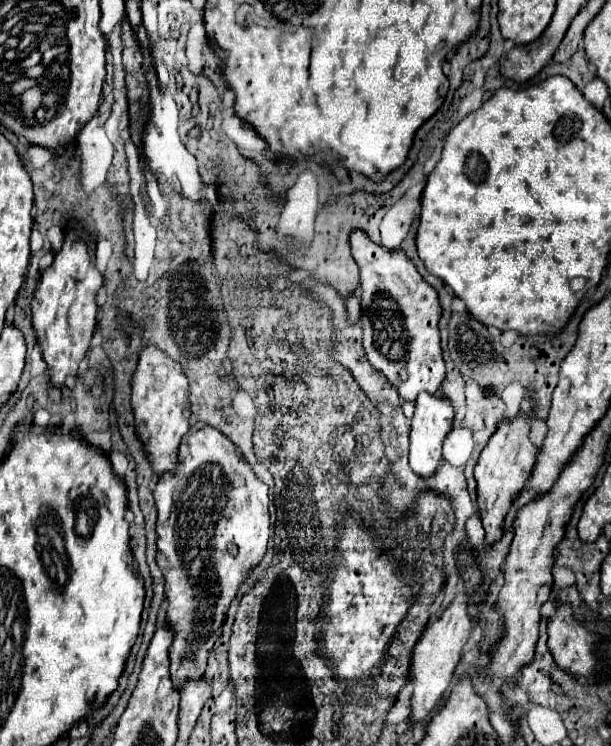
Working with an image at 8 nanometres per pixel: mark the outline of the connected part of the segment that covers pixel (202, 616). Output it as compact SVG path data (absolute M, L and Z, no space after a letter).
M205 422L193 424L183 436L177 452L177 466L173 472L159 476L153 496L159 514L157 564L165 576L165 594L169 600L167 622L175 632L175 642L169 650L171 678L175 690L179 690L187 676L201 676L205 672L207 656L215 640L221 636L223 620L227 618L227 610L237 596L237 590L267 554L267 542L271 534L269 498L267 486L259 482L251 466L241 456L237 456L235 444Z

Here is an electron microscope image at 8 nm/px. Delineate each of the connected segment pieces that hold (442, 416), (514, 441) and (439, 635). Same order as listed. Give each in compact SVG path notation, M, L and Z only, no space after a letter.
M421 392L415 400L415 414L411 418L411 448L409 448L409 464L411 470L419 476L431 476L439 462L441 462L441 446L443 440L447 436L447 432L451 430L453 424L453 406L449 402L449 398L445 396L437 396L437 394L427 394Z
M529 408L527 412L519 412L513 418L501 420L497 424L495 434L489 438L487 446L483 448L481 456L479 456L479 464L475 466L475 480L477 480L477 504L479 504L479 514L483 520L483 528L485 528L485 542L493 544L501 538L503 534L503 518L511 506L511 502L515 500L517 492L523 490L525 482L531 476L533 464L537 460L537 446L529 440L529 432L531 432L531 424L535 412L533 408Z
M461 584L453 602L443 610L443 614L425 626L423 634L419 636L419 640L415 642L413 650L411 650L411 662L409 662L409 678L413 684L413 692L411 692L411 710L409 710L409 722L415 724L421 718L427 718L431 712L437 710L437 704L443 698L443 692L447 690L447 686L453 680L453 672L461 660L461 650L467 644L467 640L471 638L473 628L479 624L477 618L473 618L469 614L469 592L465 590L465 586Z

